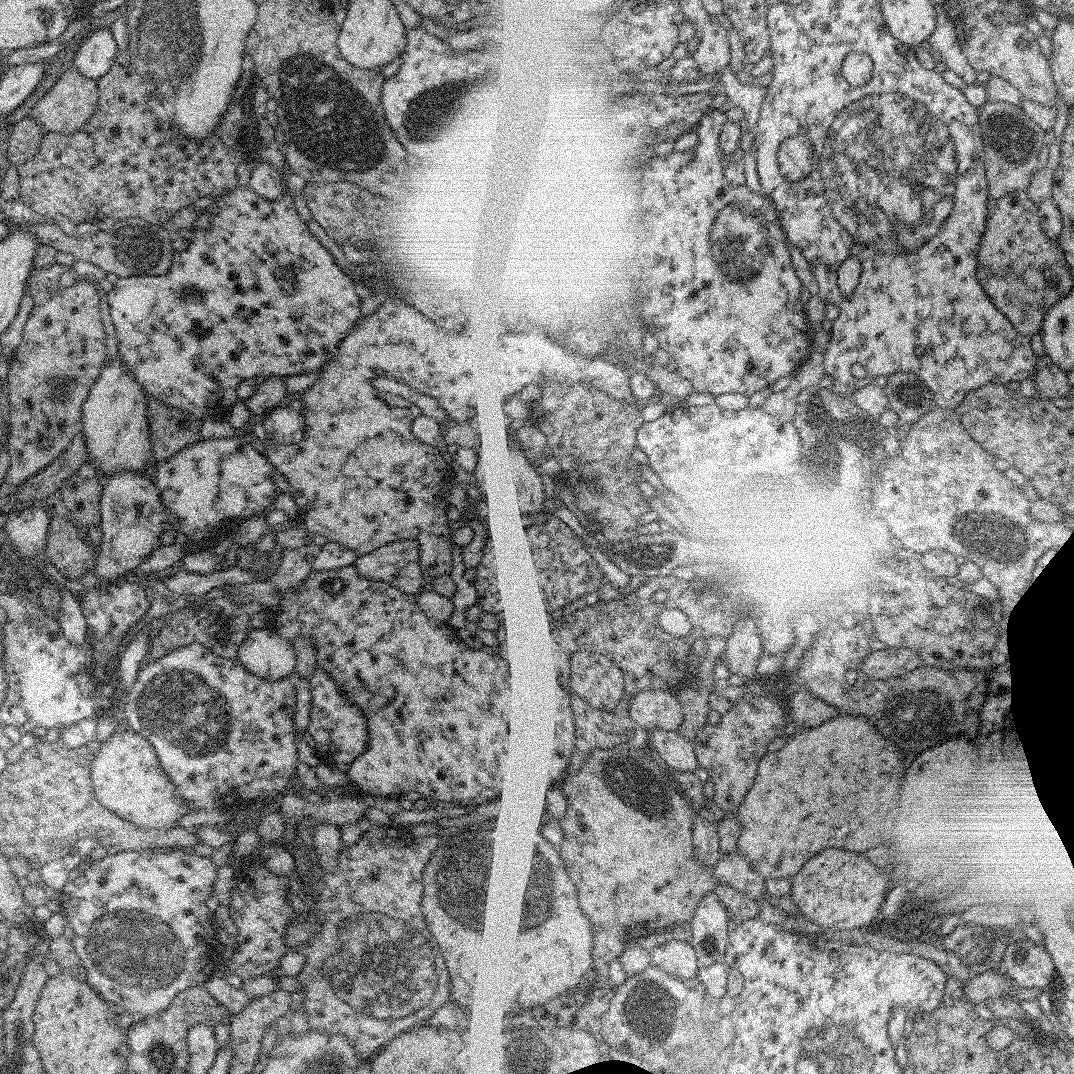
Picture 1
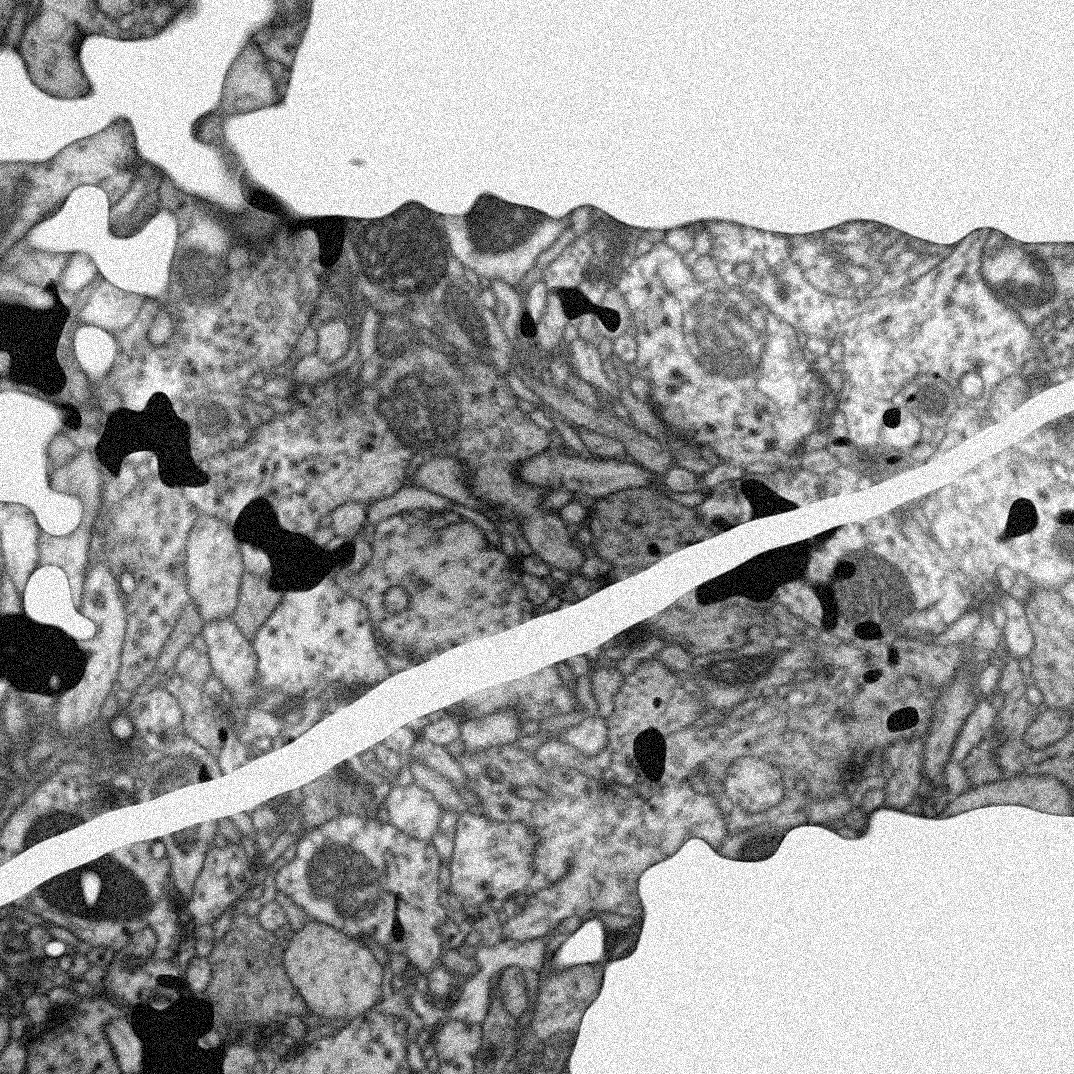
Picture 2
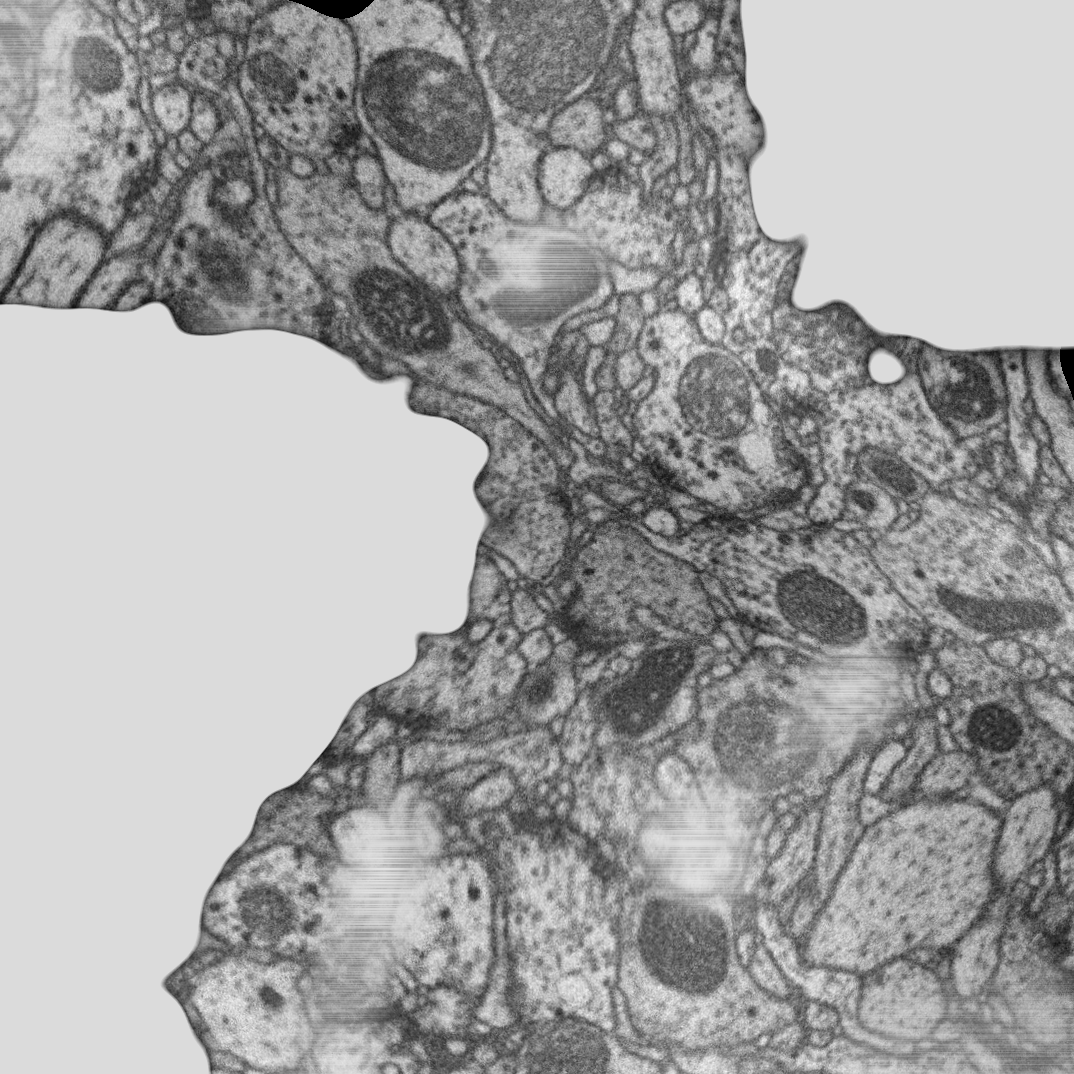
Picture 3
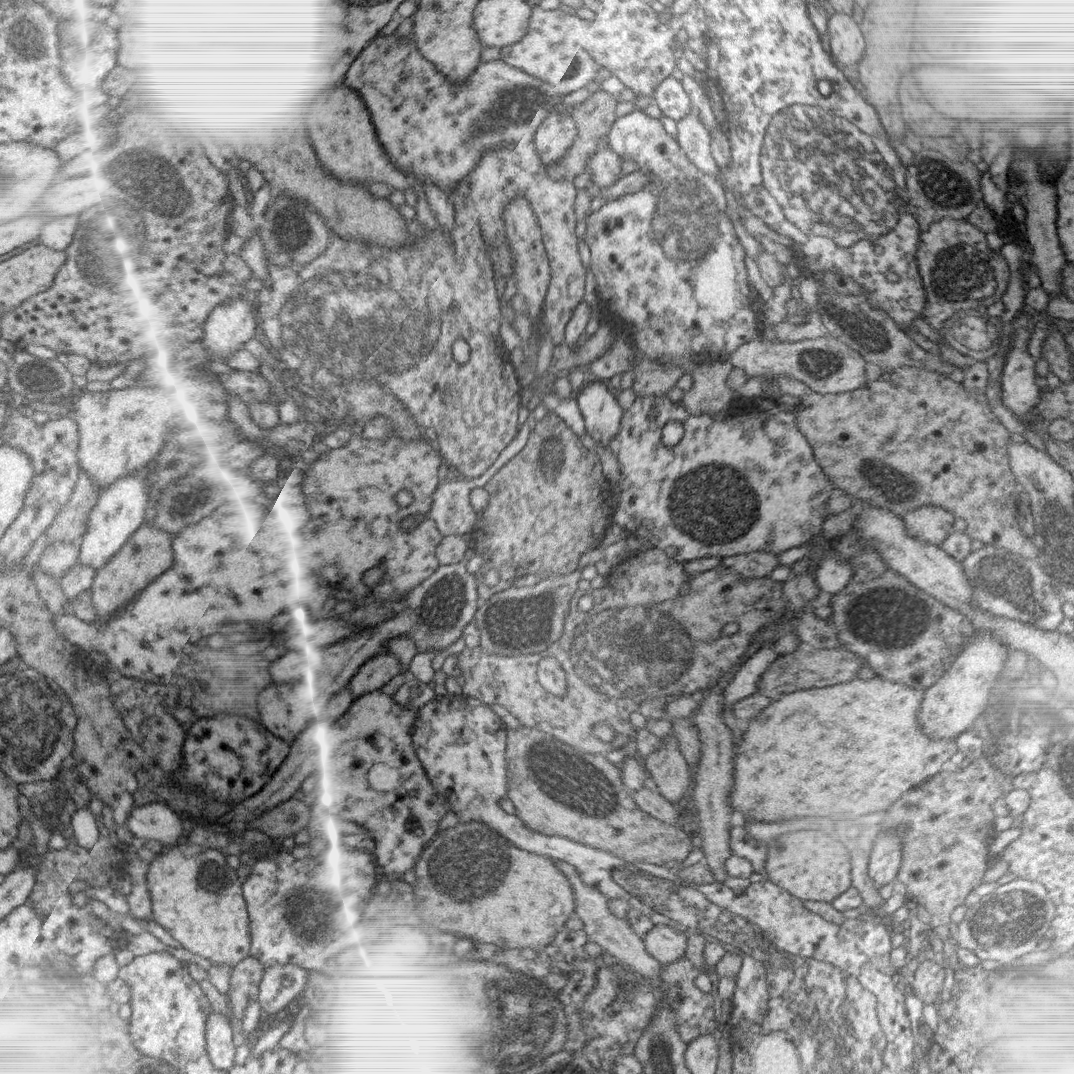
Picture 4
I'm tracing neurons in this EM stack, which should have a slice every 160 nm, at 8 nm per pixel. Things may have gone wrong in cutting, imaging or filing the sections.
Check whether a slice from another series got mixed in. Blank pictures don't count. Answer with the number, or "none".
none

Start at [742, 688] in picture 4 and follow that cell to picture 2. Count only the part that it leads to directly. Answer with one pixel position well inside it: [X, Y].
[979, 725]

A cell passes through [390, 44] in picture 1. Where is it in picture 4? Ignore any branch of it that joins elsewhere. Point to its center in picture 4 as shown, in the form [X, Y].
[343, 132]

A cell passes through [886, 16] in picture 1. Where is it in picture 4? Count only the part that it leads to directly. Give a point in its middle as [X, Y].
[846, 41]

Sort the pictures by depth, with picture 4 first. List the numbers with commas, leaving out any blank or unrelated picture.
4, 3, 2, 1

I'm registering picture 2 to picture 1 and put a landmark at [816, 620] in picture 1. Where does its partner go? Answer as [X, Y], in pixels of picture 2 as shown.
[987, 691]

